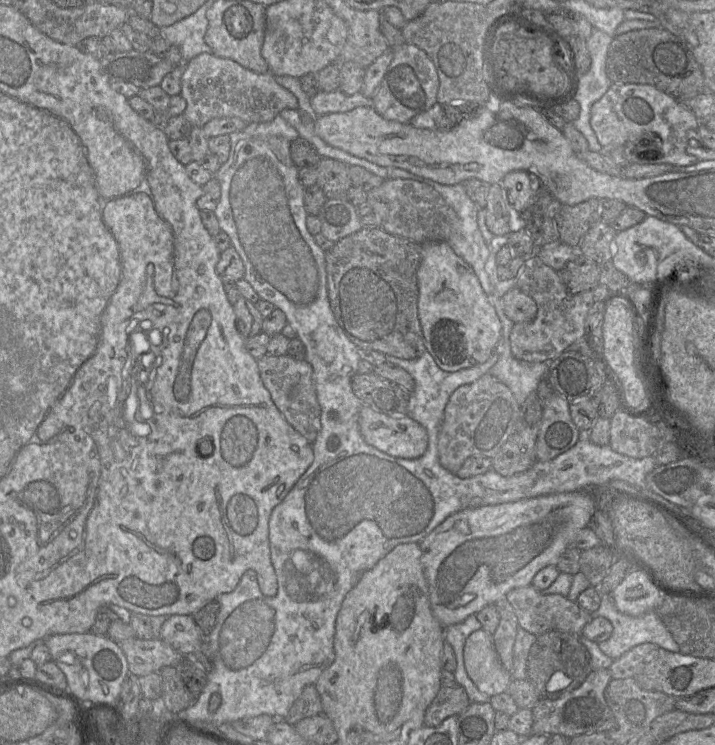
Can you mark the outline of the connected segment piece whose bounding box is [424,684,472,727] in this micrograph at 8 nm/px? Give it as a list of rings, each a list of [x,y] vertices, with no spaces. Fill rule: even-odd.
[[[441,686],[425,711],[424,726],[436,727],[447,717],[460,715],[471,703],[462,686]]]

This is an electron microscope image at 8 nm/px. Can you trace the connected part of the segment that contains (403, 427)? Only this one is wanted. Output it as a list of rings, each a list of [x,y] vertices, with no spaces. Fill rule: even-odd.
[[[363,405],[358,421],[365,441],[391,456],[416,459],[427,449],[426,429],[409,415],[387,415]]]

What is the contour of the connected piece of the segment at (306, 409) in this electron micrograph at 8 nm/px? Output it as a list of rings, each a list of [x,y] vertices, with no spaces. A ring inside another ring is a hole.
[[[267,354],[257,360],[257,365],[263,385],[270,393],[277,409],[299,434],[313,444],[321,428],[321,408],[317,399],[311,365],[306,360],[295,360],[289,355],[271,356]]]

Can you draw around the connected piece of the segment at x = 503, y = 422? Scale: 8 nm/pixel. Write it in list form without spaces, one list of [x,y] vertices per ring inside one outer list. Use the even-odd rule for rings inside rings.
[[[489,373],[459,386],[450,396],[438,438],[440,464],[455,472],[469,457],[494,457],[512,434],[520,413],[520,404],[507,385]]]

